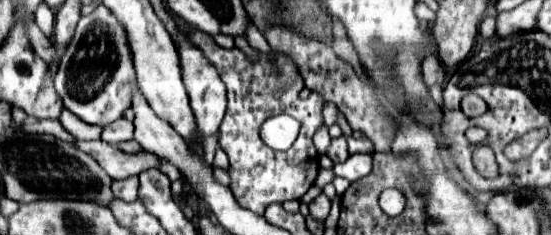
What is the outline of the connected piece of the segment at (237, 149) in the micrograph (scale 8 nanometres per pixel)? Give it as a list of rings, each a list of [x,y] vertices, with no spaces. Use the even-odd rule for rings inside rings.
[[[189,27],[187,39],[191,41],[191,45],[205,53],[209,63],[217,67],[217,73],[227,87],[227,113],[221,125],[221,149],[229,157],[229,187],[237,203],[253,211],[255,215],[263,215],[265,207],[269,207],[271,203],[301,199],[315,183],[319,173],[313,135],[323,125],[321,111],[325,101],[321,99],[321,95],[311,93],[305,99],[301,97],[301,91],[305,89],[301,71],[297,63],[285,53],[275,51],[275,59],[271,59],[271,55],[267,53],[261,53],[259,61],[249,61],[249,57],[241,49],[223,49],[215,43],[213,37],[205,35],[203,31],[195,31],[195,27]],[[279,113],[287,113],[301,123],[299,137],[289,151],[273,151],[259,137],[259,127],[263,125],[263,121]]]

